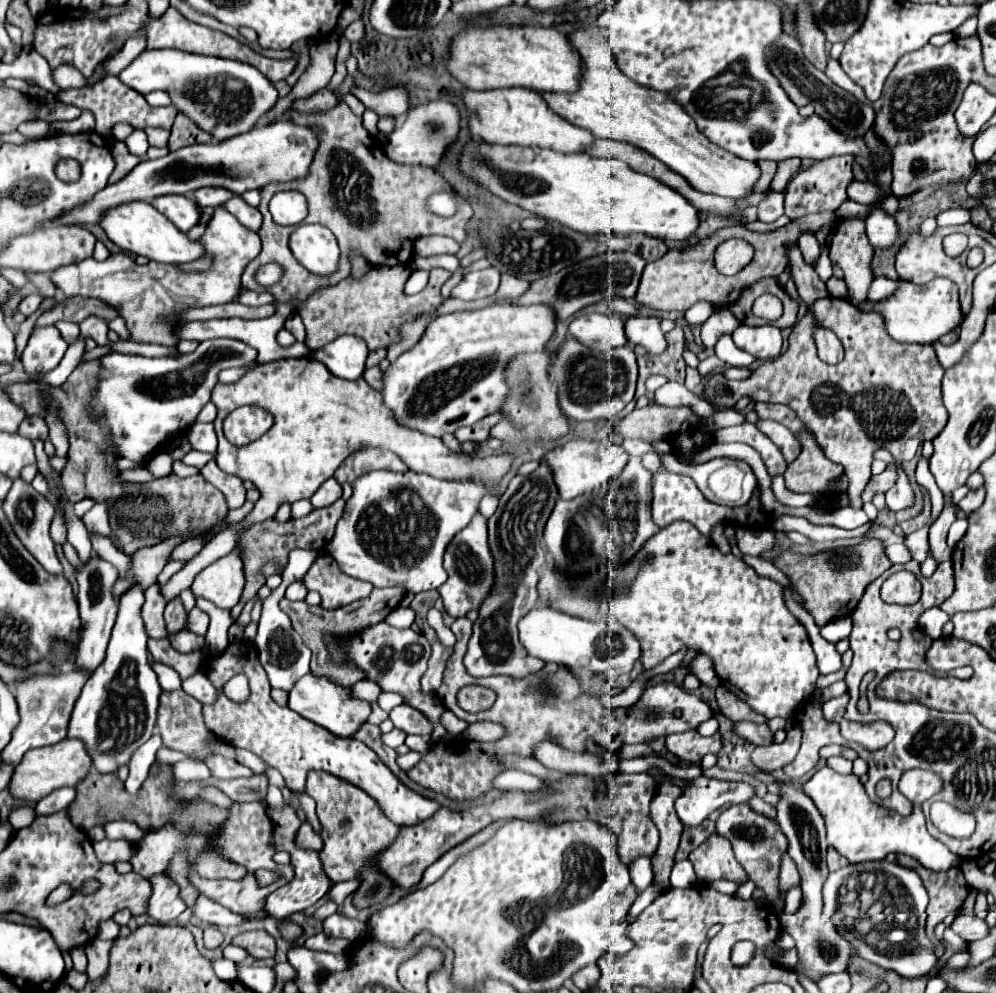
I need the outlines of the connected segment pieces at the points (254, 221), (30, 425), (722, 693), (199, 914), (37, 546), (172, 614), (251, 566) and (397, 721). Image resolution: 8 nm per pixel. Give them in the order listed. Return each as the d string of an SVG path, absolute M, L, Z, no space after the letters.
M234 195L234 197L232 197L230 201L226 201L222 207L224 207L228 213L232 213L232 215L240 221L240 225L244 225L246 229L258 231L258 229L262 227L262 215L260 215L260 211L258 211L256 207L246 205L240 195Z
M28 415L18 427L18 435L28 437L32 441L42 439L42 437L48 437L48 425L40 415Z
M724 685L716 687L716 699L718 699L718 705L720 705L720 711L722 715L726 715L728 719L732 721L742 721L742 719L748 719L748 721L754 721L754 723L766 723L766 717L756 713L754 709L748 709L748 703L740 701L732 691L728 691Z
M198 895L198 899L192 905L192 915L200 919L204 925L216 925L216 927L228 927L228 925L238 925L244 919L230 909L218 905L216 901L208 899L206 895Z
M18 477L18 479L14 481L10 493L8 493L6 499L4 499L4 513L6 513L8 521L12 523L12 527L14 527L16 535L18 535L18 539L20 539L20 541L24 543L24 547L38 559L38 563L40 563L48 573L54 573L54 575L62 573L62 565L60 565L60 561L58 561L58 557L56 557L54 543L52 543L52 539L50 539L50 533L48 533L50 523L52 523L52 517L54 517L54 505L50 503L50 499L44 497L44 495L40 495L40 493L36 493L30 483L26 483L24 479Z
M174 597L168 605L166 605L166 611L164 611L164 619L166 619L166 629L168 631L182 631L184 627L184 605L180 601L180 597Z
M336 501L334 505L330 507L324 507L324 509L314 509L308 517L304 519L294 519L294 521L288 521L288 523L279 523L274 518L267 519L262 523L257 523L248 529L246 533L242 533L242 539L240 539L240 547L242 547L242 559L244 559L244 567L246 567L246 587L244 587L244 597L242 601L250 601L254 599L256 591L264 585L266 577L262 577L262 571L260 571L260 563L278 563L278 565L286 565L288 563L288 553L292 549L312 549L312 551L322 551L328 541L332 539L332 533L334 533L334 527L336 527L336 521L342 517L342 511L344 511L344 501Z
M398 705L390 711L390 719L394 727L402 729L404 733L414 733L414 735L430 735L432 725L426 715L422 715L418 709L412 705Z

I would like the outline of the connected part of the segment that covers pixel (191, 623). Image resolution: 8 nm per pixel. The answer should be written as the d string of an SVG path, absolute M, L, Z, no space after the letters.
M194 607L190 613L188 613L188 631L196 633L196 635L206 635L206 629L208 629L209 617L200 611L198 607Z

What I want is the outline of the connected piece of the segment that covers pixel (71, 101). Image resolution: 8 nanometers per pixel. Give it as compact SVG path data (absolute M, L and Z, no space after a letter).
M106 77L100 83L96 83L94 87L84 87L84 89L66 89L60 91L56 95L56 101L66 103L66 105L76 105L78 109L86 109L94 115L96 119L96 133L108 137L110 129L114 123L128 123L134 129L146 129L146 127L160 127L160 129L172 129L174 117L176 117L176 107L168 105L168 107L150 107L146 103L146 99L136 93L134 89L130 89L128 85L124 85L118 77Z

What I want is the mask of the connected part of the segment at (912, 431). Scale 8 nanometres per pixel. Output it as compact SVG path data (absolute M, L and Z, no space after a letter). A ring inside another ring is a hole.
M826 297L812 303L806 315L792 327L792 333L788 337L788 349L784 353L780 353L772 361L762 363L752 373L752 377L744 381L728 381L724 375L714 375L706 383L706 399L722 407L734 407L738 399L748 395L752 397L752 401L782 403L794 409L798 419L804 423L804 427L814 433L824 455L830 461L844 467L844 475L850 479L848 497L852 499L852 507L860 509L862 507L860 493L868 483L868 473L870 473L870 465L876 449L888 449L896 461L910 461L914 459L918 447L924 441L932 441L944 429L944 421L948 421L948 413L942 405L942 393L940 393L942 375L944 375L944 369L938 363L936 353L932 353L930 345L896 343L888 339L888 333L884 333L884 321L880 321L876 313L860 313L846 299ZM814 321L818 327L832 329L836 337L842 341L846 351L846 357L842 363L828 365L816 357L816 347L812 339Z

